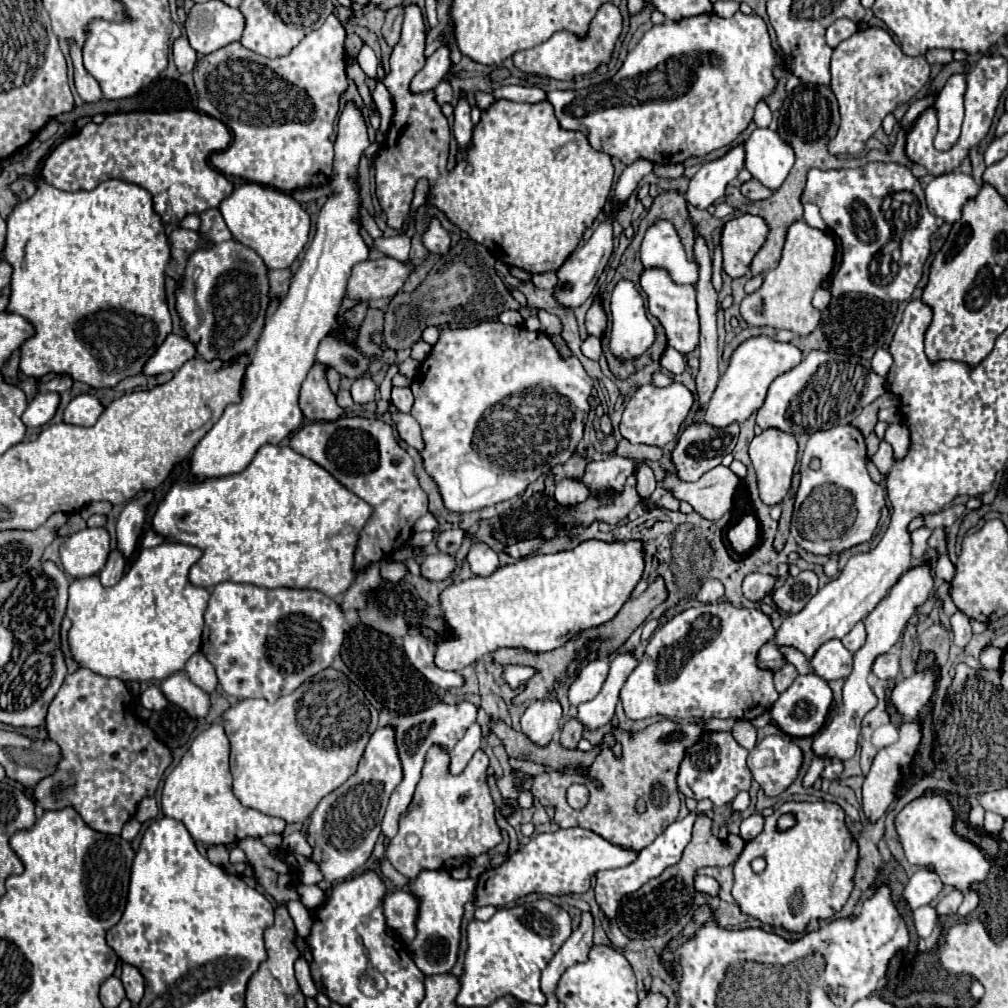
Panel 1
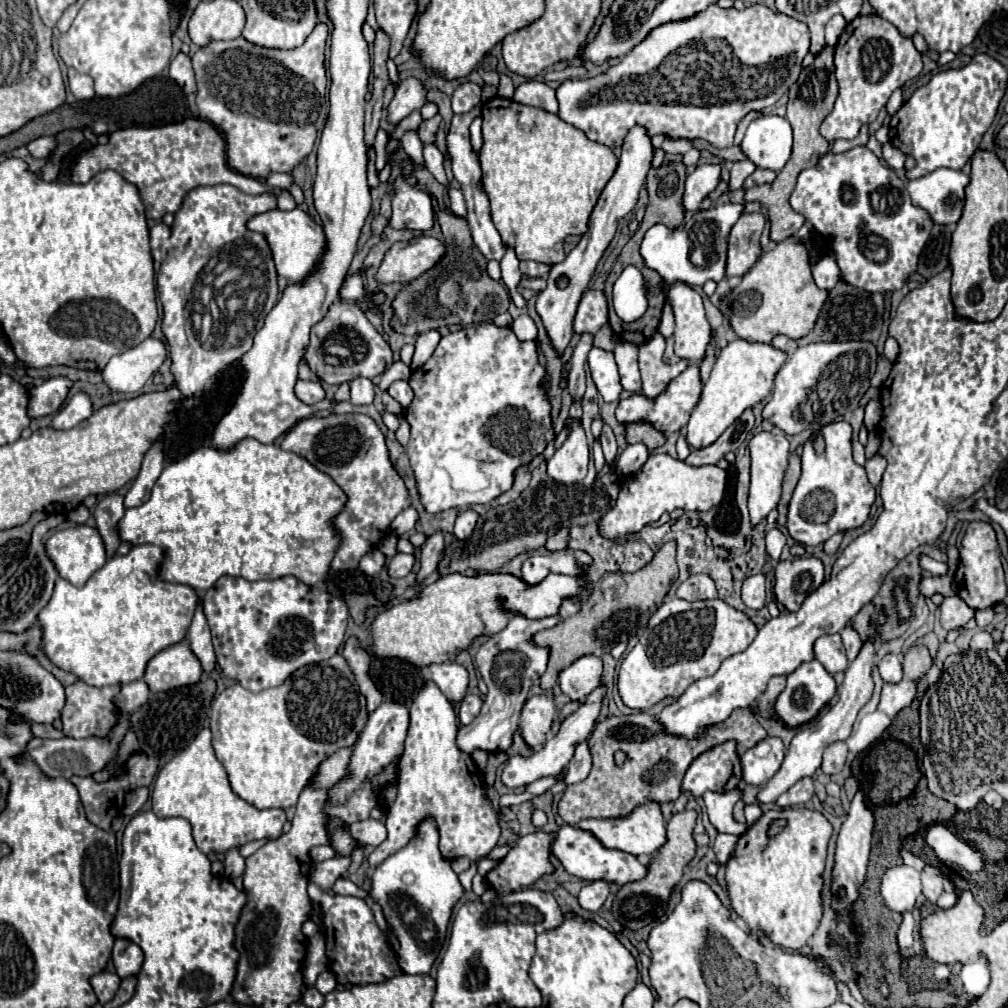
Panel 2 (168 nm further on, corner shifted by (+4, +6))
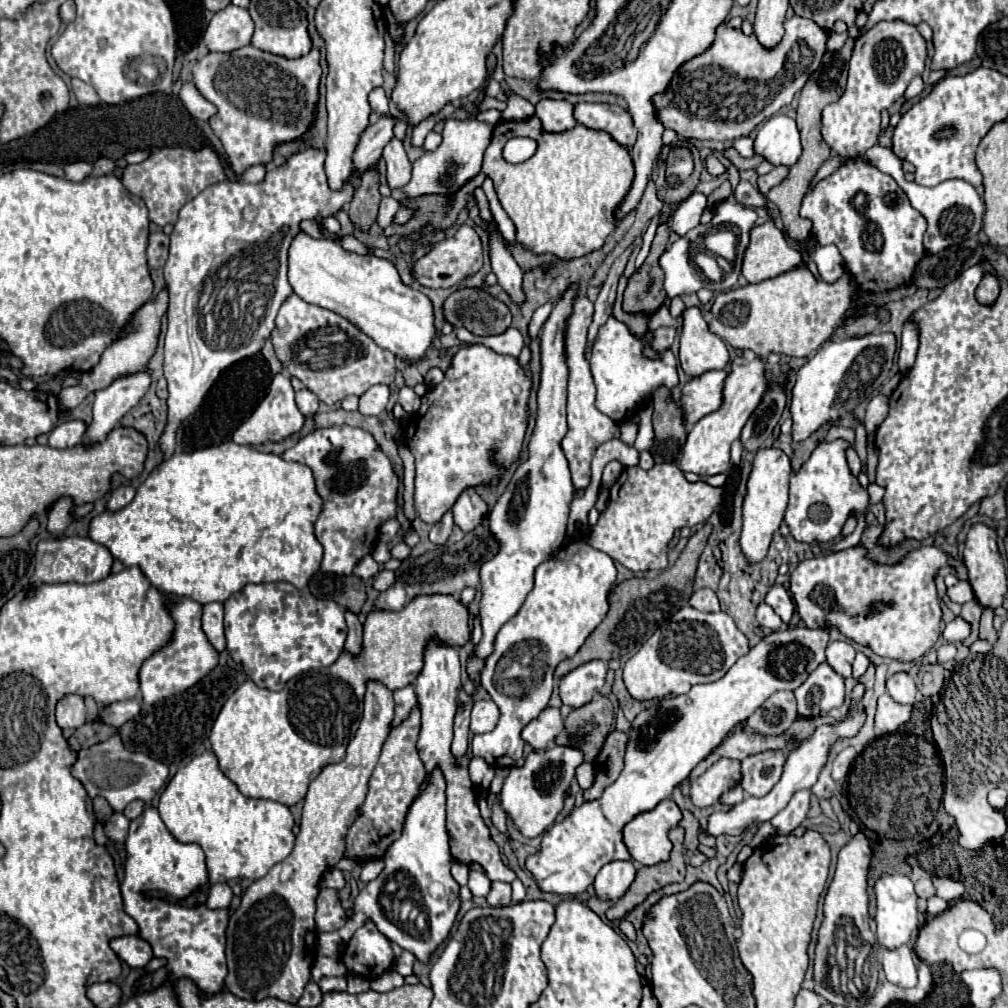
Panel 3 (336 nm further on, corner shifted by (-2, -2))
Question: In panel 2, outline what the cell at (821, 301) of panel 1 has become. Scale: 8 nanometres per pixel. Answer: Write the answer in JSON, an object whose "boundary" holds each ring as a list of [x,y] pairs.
{"boundary":[[[830,252],[820,256],[820,260],[814,264],[812,272],[814,272],[814,280],[816,280],[818,288],[826,288],[826,290],[830,288],[832,290],[836,286],[836,282],[840,280],[840,268],[836,264],[836,258]]]}

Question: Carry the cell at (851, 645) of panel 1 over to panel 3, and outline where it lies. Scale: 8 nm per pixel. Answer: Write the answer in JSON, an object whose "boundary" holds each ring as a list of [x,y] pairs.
{"boundary":[[[858,652],[856,654],[856,660],[854,660],[854,666],[852,666],[852,676],[858,680],[864,672],[866,672],[866,668],[868,668],[868,664],[870,664],[870,660],[868,660],[868,656],[864,656],[862,652]]]}

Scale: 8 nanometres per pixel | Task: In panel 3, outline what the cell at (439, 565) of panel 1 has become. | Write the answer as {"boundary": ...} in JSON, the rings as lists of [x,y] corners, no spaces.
{"boundary":[[[382,570],[374,578],[374,588],[380,590],[380,592],[384,592],[384,590],[388,590],[394,584],[394,580],[396,580],[396,574],[392,570]]]}

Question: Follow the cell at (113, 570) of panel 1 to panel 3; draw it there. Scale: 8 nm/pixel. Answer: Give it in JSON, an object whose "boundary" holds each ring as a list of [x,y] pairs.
{"boundary":[[[120,486],[118,490],[112,492],[110,500],[108,500],[108,510],[110,512],[116,512],[116,510],[122,510],[124,506],[128,506],[132,502],[132,498],[136,496],[136,490],[132,486]]]}

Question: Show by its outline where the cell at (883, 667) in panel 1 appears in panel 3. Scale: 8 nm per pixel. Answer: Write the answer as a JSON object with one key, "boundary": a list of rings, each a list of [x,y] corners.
{"boundary":[[[896,672],[886,680],[886,690],[888,694],[898,702],[898,704],[914,704],[916,702],[916,684],[908,672]]]}

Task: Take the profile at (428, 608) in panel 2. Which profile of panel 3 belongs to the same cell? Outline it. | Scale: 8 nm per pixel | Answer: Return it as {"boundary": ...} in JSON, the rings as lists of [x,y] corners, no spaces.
{"boundary":[[[416,596],[398,612],[374,610],[368,614],[360,658],[342,652],[332,666],[304,672],[280,692],[258,688],[246,680],[226,700],[210,732],[222,772],[248,798],[294,806],[326,764],[342,760],[360,724],[366,680],[378,680],[392,691],[410,686],[422,672],[424,650],[432,640],[444,646],[464,646],[470,640],[468,620],[468,606],[456,596]]]}

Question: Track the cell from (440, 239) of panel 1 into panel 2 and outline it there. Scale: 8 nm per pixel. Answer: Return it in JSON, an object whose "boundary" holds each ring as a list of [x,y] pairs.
{"boundary":[[[396,176],[392,180],[392,228],[408,228],[408,230],[430,230],[434,224],[434,210],[430,204],[430,196],[418,188],[412,188],[404,176]]]}

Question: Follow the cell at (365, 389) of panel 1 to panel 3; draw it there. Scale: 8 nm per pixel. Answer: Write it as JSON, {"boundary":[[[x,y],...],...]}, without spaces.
{"boundary":[[[374,386],[374,388],[368,388],[362,396],[360,396],[360,408],[358,412],[364,414],[364,416],[376,416],[380,414],[386,404],[388,404],[388,396],[390,396],[390,390],[388,386]]]}

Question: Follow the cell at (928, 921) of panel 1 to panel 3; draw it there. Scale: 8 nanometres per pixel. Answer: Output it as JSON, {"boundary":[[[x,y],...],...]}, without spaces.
{"boundary":[[[906,944],[898,946],[896,950],[884,950],[882,968],[886,978],[898,986],[912,988],[918,982],[916,966],[912,962],[912,950]]]}

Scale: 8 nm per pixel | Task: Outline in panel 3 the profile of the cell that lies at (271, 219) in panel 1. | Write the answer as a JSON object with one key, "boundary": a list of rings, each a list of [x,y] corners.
{"boundary":[[[298,232],[288,250],[288,282],[304,302],[344,316],[398,358],[418,362],[434,340],[434,316],[428,296],[406,286],[396,266],[386,258],[348,252],[334,240],[316,240],[306,232]]]}

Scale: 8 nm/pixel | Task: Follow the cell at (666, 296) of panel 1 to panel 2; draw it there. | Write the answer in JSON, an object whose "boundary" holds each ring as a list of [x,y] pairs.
{"boundary":[[[674,282],[664,286],[666,300],[674,308],[676,330],[674,330],[674,352],[682,360],[702,362],[706,348],[712,338],[712,328],[704,314],[702,296],[688,284]]]}

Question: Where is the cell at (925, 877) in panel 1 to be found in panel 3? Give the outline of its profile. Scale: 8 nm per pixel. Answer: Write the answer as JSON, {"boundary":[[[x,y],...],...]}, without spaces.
{"boundary":[[[904,874],[882,876],[876,886],[876,926],[878,926],[878,942],[882,948],[898,948],[900,944],[908,944],[912,932],[918,928],[918,896],[914,892],[914,882]]]}

